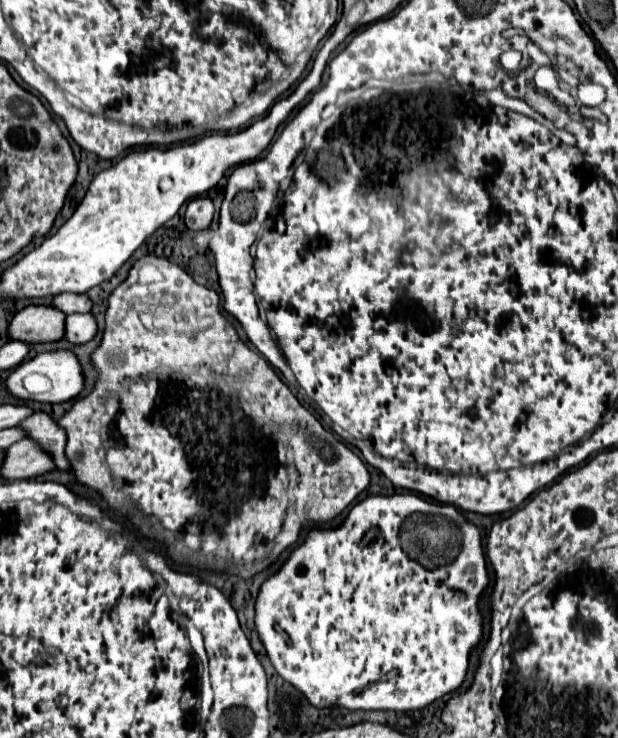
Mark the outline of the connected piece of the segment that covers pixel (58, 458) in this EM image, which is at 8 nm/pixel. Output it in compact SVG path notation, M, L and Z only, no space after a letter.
M36 412L26 418L20 428L28 432L46 452L52 452L52 458L58 470L70 470L70 460L66 460L66 432L56 424L56 420L48 412Z

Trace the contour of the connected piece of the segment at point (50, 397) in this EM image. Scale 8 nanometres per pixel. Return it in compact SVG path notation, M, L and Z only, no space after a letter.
M54 350L54 352L42 352L26 362L22 362L10 376L8 376L8 392L24 398L24 400L36 400L36 402L68 402L76 398L84 390L84 370L80 366L80 360L70 350Z

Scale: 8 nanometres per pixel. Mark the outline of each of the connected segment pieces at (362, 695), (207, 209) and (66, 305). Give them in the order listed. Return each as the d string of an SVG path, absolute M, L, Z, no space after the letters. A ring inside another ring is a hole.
M416 494L368 496L348 512L348 516L340 526L312 528L306 540L290 550L282 568L264 580L256 598L254 622L274 670L288 684L300 690L312 706L316 708L340 706L348 710L396 710L396 712L422 710L432 702L436 702L438 698L458 692L462 688L470 664L470 654L482 642L484 636L484 614L480 610L480 596L486 592L488 584L490 574L486 568L480 530L472 522L468 522L458 508L454 508L452 504L436 504ZM402 546L420 546L420 548L430 546L430 562L434 562L434 568L430 570L422 566L418 560L410 558Z
M194 198L188 202L188 208L186 208L186 226L190 230L204 230L210 226L214 218L214 204L210 198Z
M62 292L54 298L54 306L60 308L64 314L72 314L72 312L90 312L92 310L92 300L88 298L88 294L84 296L76 296L74 292Z

